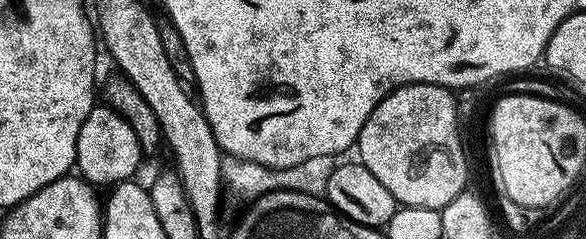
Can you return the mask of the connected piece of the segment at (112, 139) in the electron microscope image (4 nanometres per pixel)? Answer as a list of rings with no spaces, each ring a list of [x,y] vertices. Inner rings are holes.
[[[94,106],[79,130],[76,171],[94,186],[116,186],[136,177],[133,175],[141,164],[141,157],[141,143],[129,123],[107,106]]]

